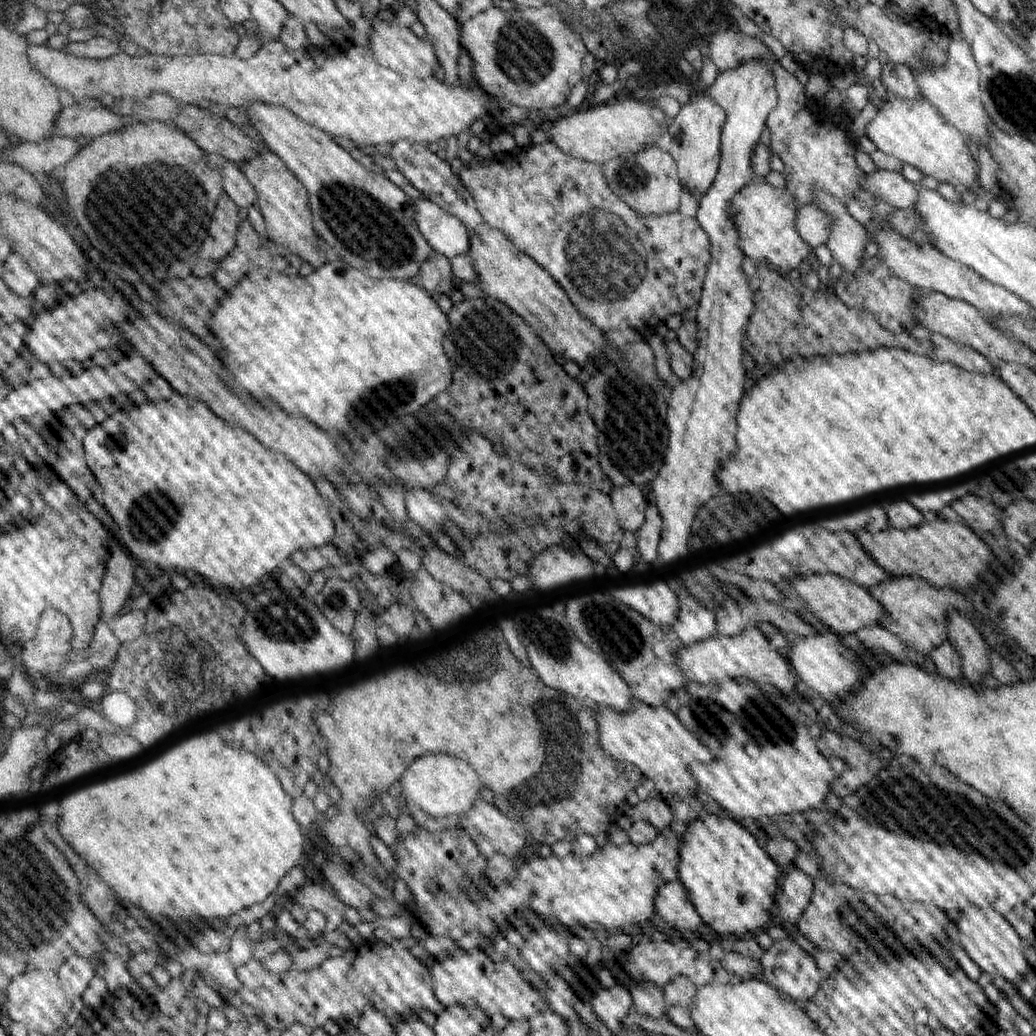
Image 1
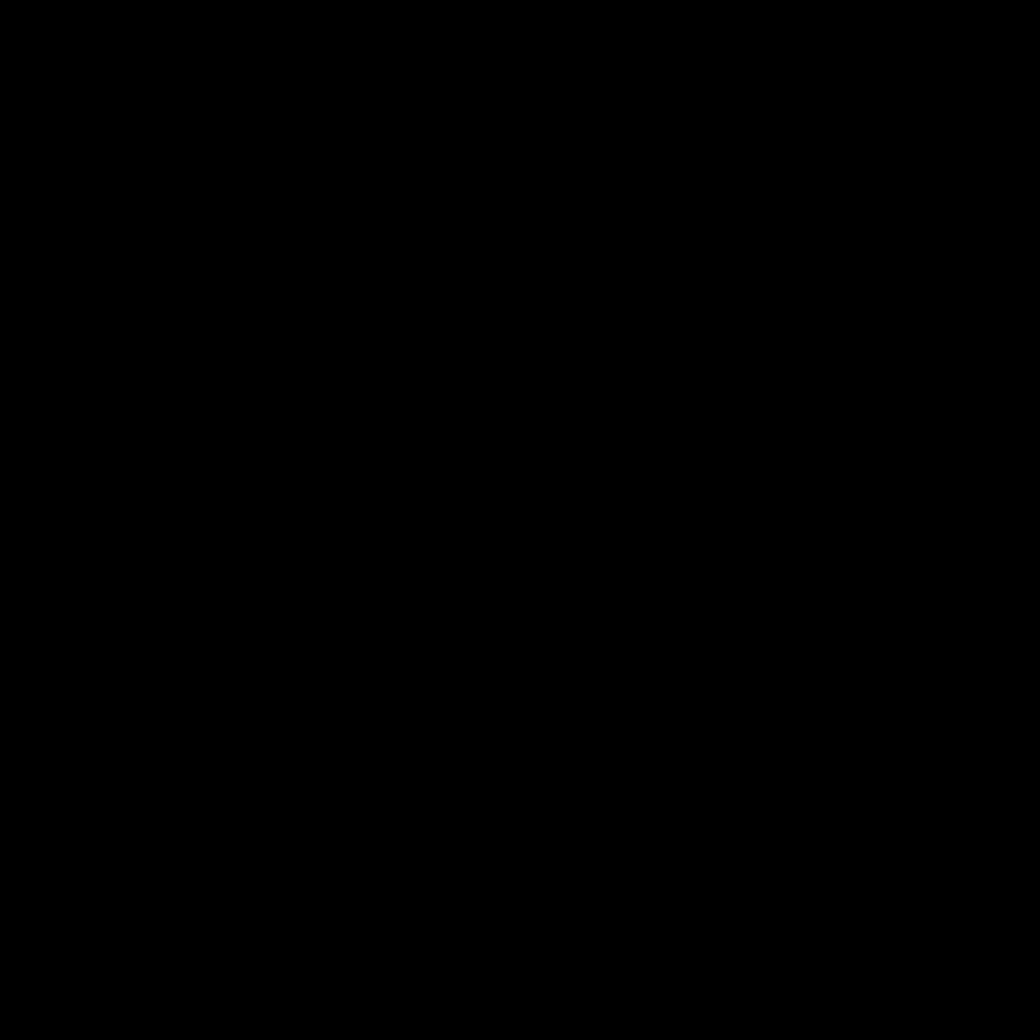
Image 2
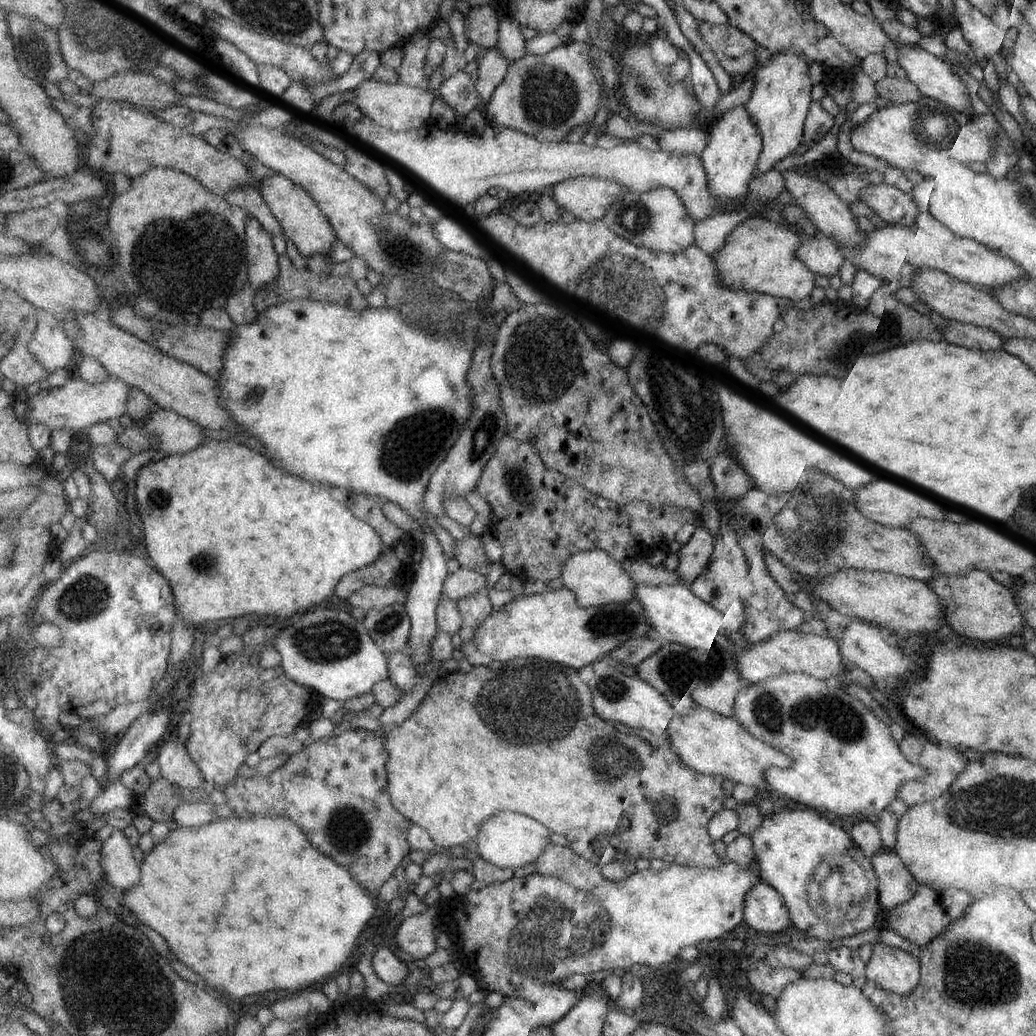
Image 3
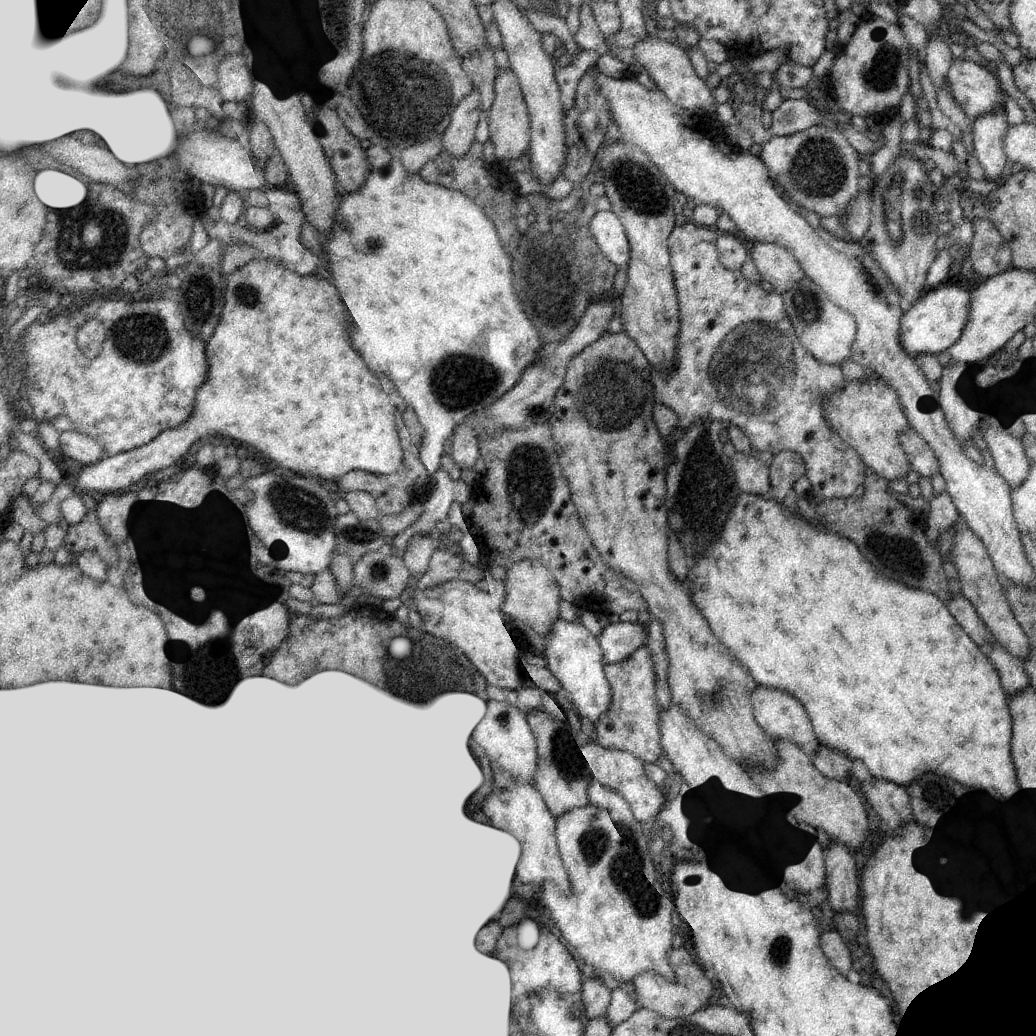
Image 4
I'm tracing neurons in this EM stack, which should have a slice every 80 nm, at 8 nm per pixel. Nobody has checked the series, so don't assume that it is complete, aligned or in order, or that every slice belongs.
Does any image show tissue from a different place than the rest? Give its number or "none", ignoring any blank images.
none

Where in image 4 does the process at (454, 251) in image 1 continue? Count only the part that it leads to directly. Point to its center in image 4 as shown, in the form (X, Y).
(610, 232)

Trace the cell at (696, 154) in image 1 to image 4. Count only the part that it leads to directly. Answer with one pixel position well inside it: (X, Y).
(932, 323)

